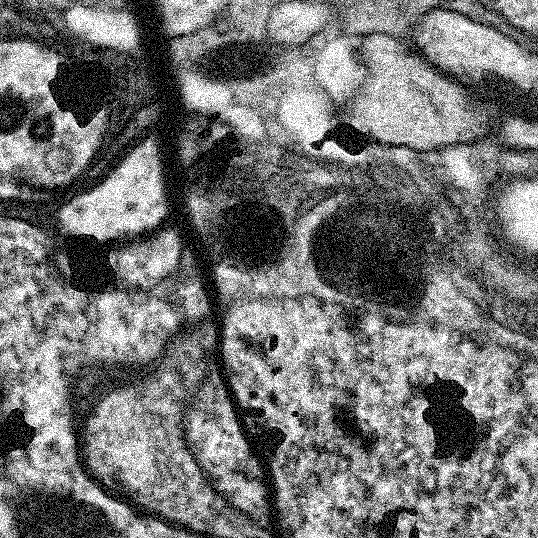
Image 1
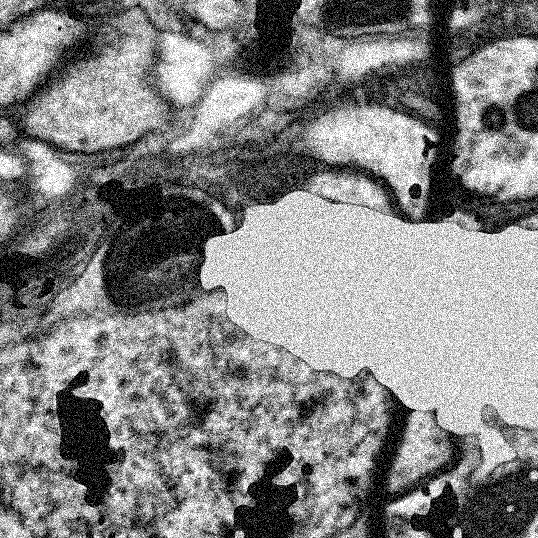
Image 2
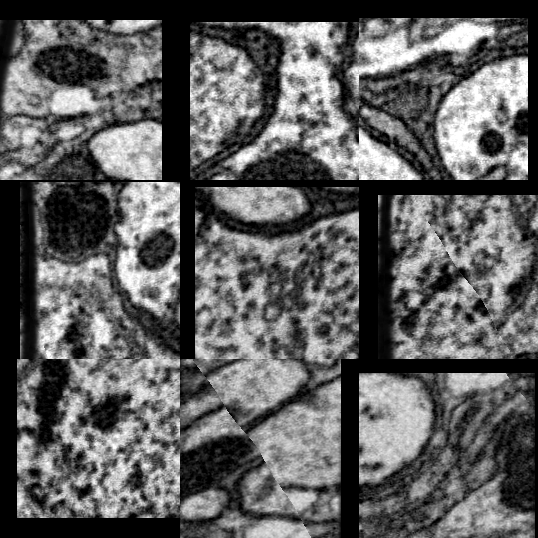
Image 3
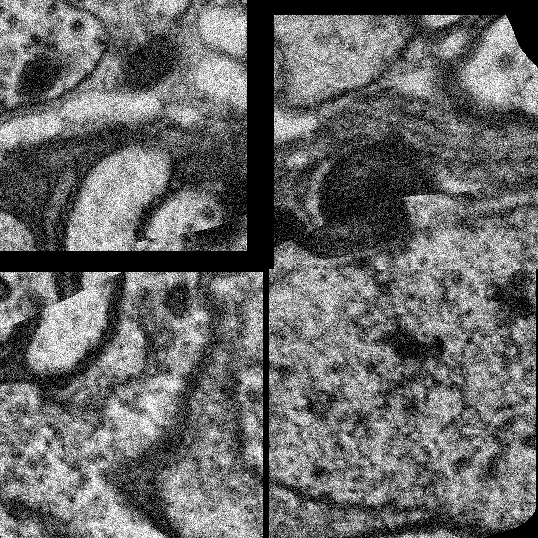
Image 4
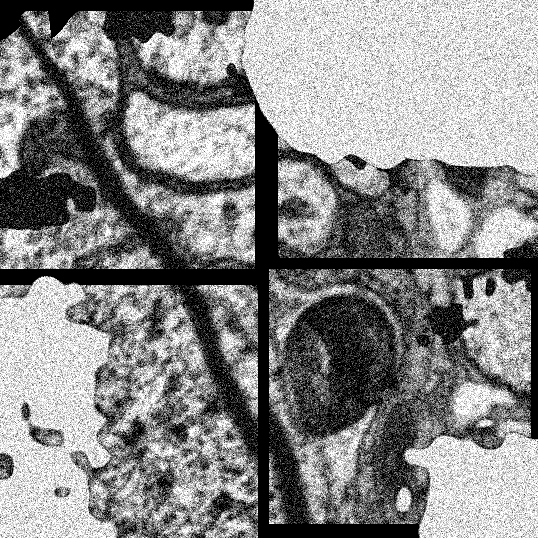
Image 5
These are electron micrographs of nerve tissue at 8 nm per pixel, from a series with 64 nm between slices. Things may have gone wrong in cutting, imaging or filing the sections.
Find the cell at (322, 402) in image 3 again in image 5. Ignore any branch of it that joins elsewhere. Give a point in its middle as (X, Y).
(505, 316)

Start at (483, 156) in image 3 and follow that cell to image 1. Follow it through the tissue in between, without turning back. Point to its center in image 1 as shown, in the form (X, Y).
(31, 102)

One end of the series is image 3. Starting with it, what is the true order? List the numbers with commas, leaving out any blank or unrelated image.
3, 1, 4, 2, 5

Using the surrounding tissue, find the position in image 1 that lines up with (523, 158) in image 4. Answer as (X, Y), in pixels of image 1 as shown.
(519, 298)

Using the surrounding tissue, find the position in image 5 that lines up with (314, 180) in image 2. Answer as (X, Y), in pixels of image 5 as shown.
(331, 202)

